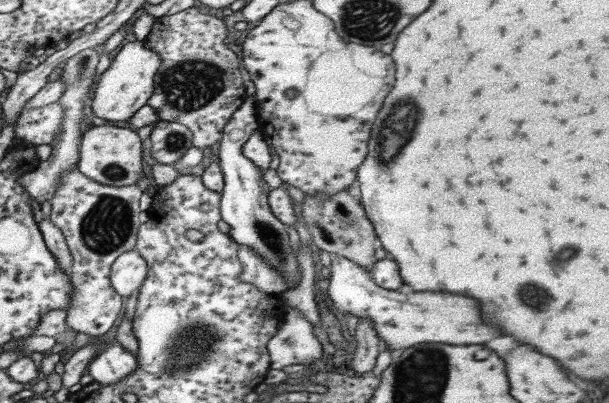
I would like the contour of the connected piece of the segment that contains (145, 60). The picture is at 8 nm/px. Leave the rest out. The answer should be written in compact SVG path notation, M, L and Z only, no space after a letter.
M135 40L119 47L119 52L111 61L111 65L99 77L89 103L90 114L97 122L127 122L151 98L155 73L161 65L161 58L153 50L145 48L143 43L145 42Z

